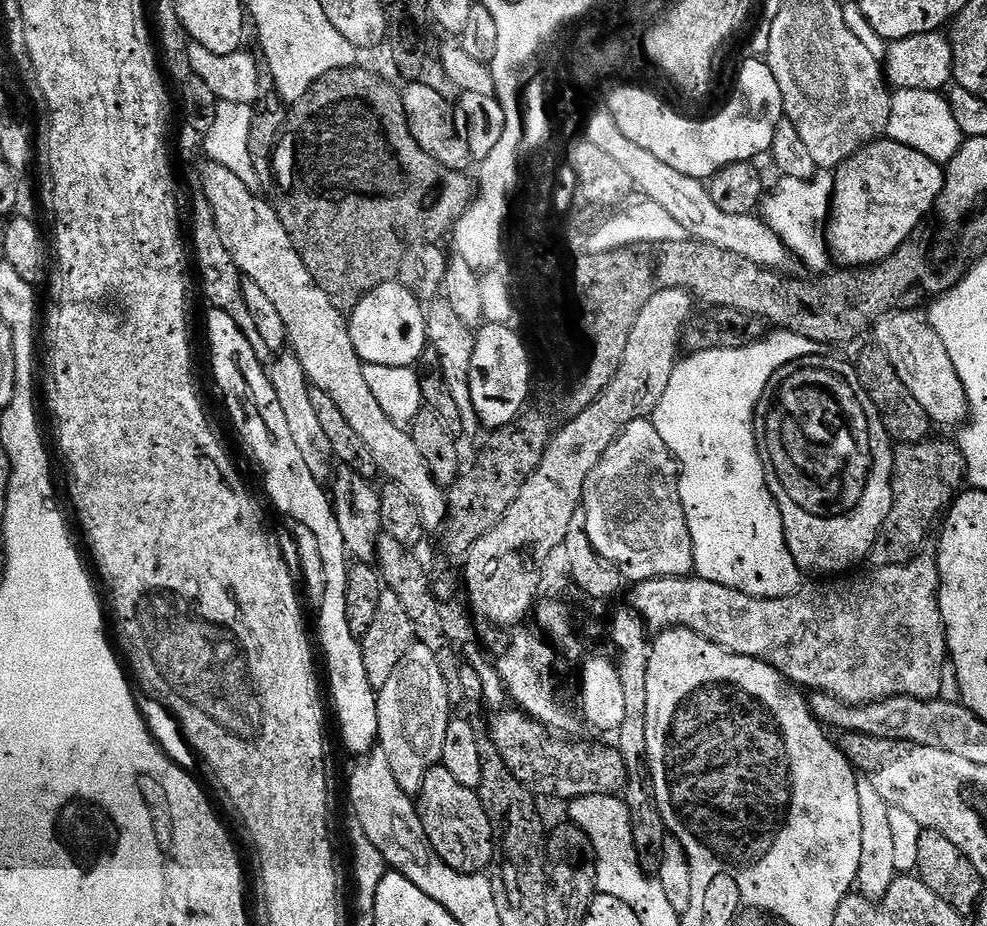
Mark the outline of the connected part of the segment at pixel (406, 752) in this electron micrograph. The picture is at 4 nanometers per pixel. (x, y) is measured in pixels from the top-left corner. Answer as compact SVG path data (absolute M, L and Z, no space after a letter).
M413 643L410 650L394 666L394 674L390 674L386 686L378 690L378 741L379 751L386 754L386 762L390 762L390 770L394 770L394 778L398 778L398 786L409 794L419 793L422 782L430 769L437 767L443 758L443 743L446 739L446 730L450 721L448 714L448 699L450 693L446 682L442 678L442 670L436 661L436 653L425 644Z

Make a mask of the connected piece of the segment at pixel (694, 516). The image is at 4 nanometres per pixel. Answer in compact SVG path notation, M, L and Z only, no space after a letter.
M772 330L763 339L757 341L756 344L748 345L742 349L716 348L685 355L677 363L676 369L670 374L670 386L666 386L666 394L662 394L662 398L652 412L650 419L652 425L658 430L658 435L662 437L662 442L666 442L668 451L672 453L672 456L680 466L680 497L682 498L682 510L686 514L686 526L690 526L690 538L694 546L694 572L695 575L702 577L706 582L718 582L718 586L730 586L730 590L742 590L742 594L750 594L754 598L782 598L783 596L794 594L802 586L800 567L794 562L794 558L786 546L786 534L782 526L780 508L770 494L768 483L766 482L764 462L758 443L757 420L760 400L764 397L764 391L768 389L768 385L773 380L777 379L782 366L807 356L815 356L821 351L821 348L821 344L814 342L810 338L802 338L793 332Z

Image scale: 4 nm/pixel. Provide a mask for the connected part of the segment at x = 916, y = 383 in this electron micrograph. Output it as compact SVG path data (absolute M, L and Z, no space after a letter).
M919 311L891 312L876 321L875 332L875 347L890 358L890 366L898 370L898 378L914 394L918 406L926 410L929 421L944 428L959 429L969 419L966 390L962 378L958 378L958 370L954 370L954 362L950 362L950 354L946 354L946 346L942 346L942 338L938 338L927 319Z

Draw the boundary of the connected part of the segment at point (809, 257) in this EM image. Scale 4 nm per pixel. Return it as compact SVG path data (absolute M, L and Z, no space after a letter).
M820 170L811 180L802 178L790 178L780 176L777 179L776 189L769 191L762 201L762 219L768 223L770 230L782 238L782 242L788 248L793 257L800 259L800 264L804 268L809 268L812 272L827 273L833 267L834 257L828 246L828 217L832 210L832 196L836 193L836 178L831 171Z

